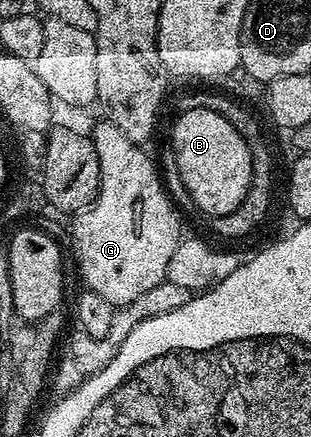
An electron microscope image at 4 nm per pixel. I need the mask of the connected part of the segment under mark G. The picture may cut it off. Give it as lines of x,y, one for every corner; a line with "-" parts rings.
98,122
92,133
96,146
96,158
100,162
100,186
98,196
88,208
73,217
74,220
74,256
78,259
78,268
82,271
85,287
100,294
108,303
125,306
136,302
140,294
160,286
164,278
166,260
174,252
174,240
178,240
178,224
174,224
174,212
166,200
168,193
160,168
145,151
145,147
133,144
116,125

